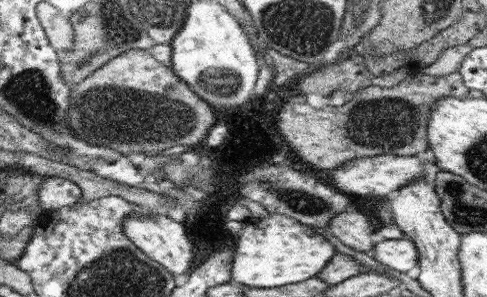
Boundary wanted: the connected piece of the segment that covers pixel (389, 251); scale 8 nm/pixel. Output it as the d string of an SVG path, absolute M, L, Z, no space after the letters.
M377 239L372 257L377 262L399 272L407 272L414 266L418 266L418 252L410 239Z

